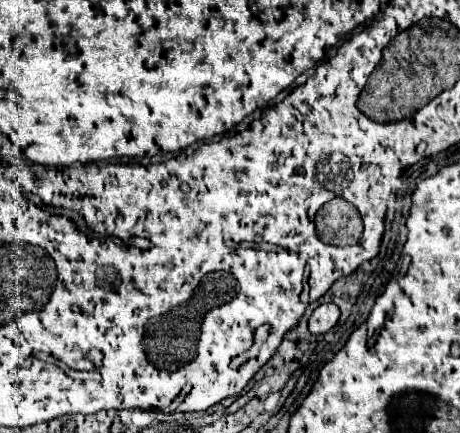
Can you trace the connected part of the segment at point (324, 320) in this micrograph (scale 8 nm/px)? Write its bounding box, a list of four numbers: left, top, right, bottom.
[309,304,339,334]

